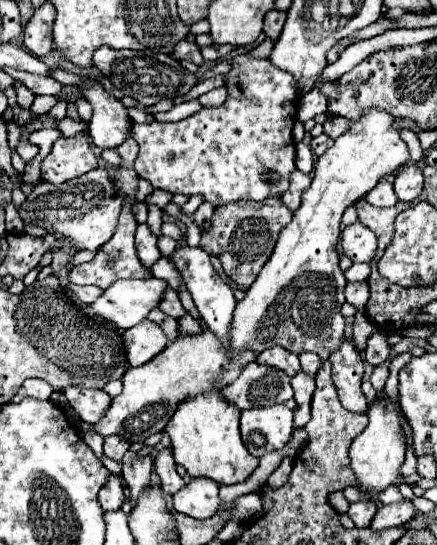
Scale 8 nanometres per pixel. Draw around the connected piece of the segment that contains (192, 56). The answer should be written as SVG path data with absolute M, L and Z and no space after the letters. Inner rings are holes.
M189 40L177 42L173 52L171 52L171 56L179 58L179 60L191 60L195 64L203 64L203 56L199 52L199 46L195 42L189 42Z

